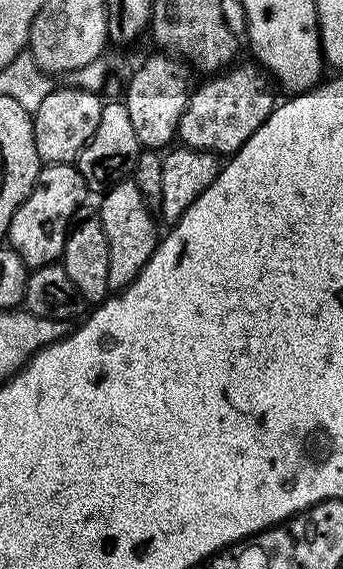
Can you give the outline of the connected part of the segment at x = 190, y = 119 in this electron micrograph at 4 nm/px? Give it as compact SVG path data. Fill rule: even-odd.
M241 62L207 77L206 83L191 93L178 125L177 141L181 145L215 156L229 156L249 140L252 132L256 132L264 120L268 120L276 105L272 79L257 62Z

